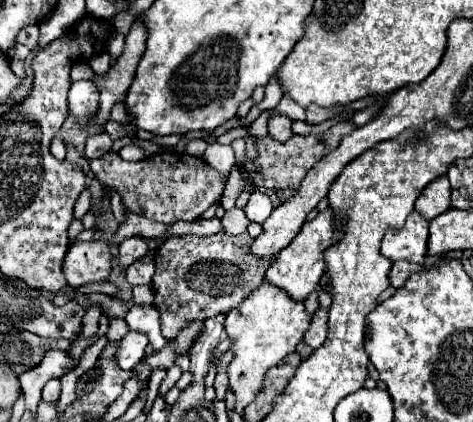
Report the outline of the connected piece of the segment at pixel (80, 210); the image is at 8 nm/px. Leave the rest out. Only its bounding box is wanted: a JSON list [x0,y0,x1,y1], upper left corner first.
[75,189,91,219]

